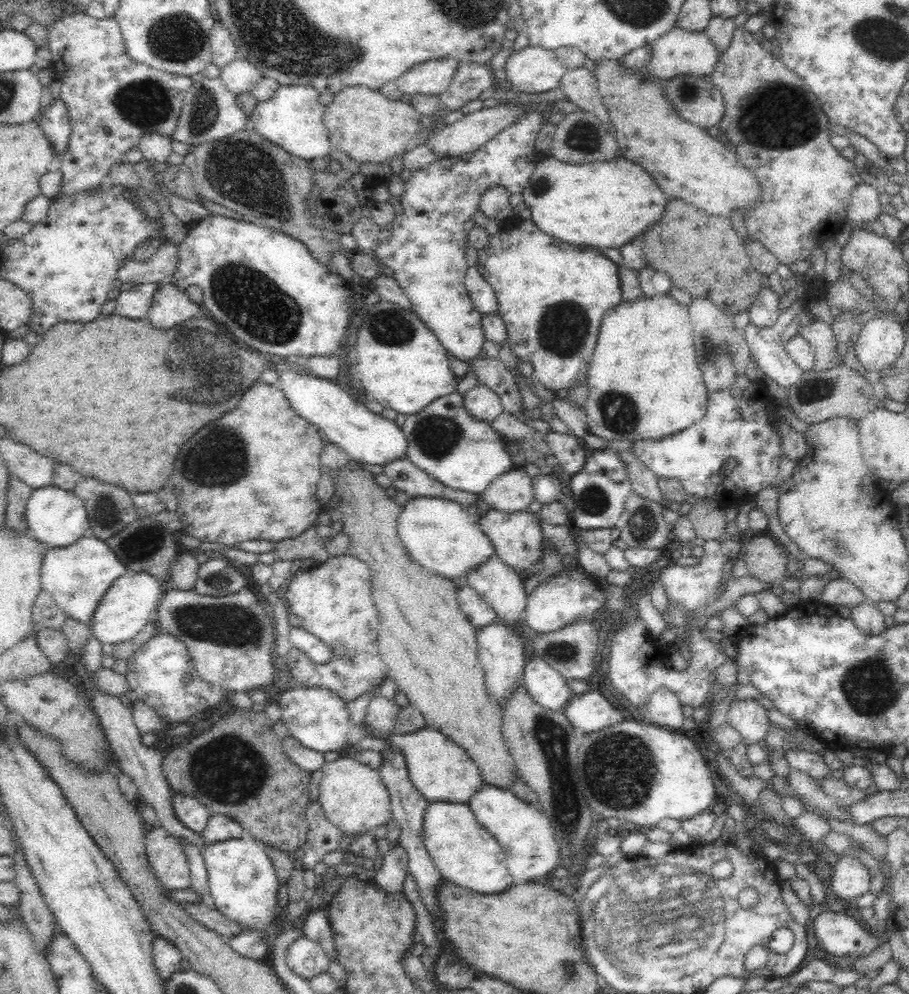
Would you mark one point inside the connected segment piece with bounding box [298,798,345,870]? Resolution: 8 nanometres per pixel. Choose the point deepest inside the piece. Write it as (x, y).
(322, 837)

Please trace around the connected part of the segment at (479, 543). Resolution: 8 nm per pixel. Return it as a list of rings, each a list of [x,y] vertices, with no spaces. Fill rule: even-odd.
[[[418,497],[408,500],[398,515],[397,534],[407,551],[430,571],[464,583],[467,574],[495,554],[495,548],[480,529],[477,519],[458,502],[444,498]]]

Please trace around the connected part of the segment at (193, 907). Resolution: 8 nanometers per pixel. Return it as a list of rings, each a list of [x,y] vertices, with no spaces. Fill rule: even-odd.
[[[186,903],[182,904],[183,909],[188,913],[188,916],[204,925],[210,930],[214,930],[220,936],[232,937],[242,931],[244,931],[243,926],[226,918],[216,907],[212,910],[205,904],[200,903]]]

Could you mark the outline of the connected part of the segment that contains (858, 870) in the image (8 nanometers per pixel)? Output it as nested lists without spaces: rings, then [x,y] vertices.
[[[841,857],[833,869],[829,886],[836,899],[849,901],[869,890],[870,873],[856,857]]]

